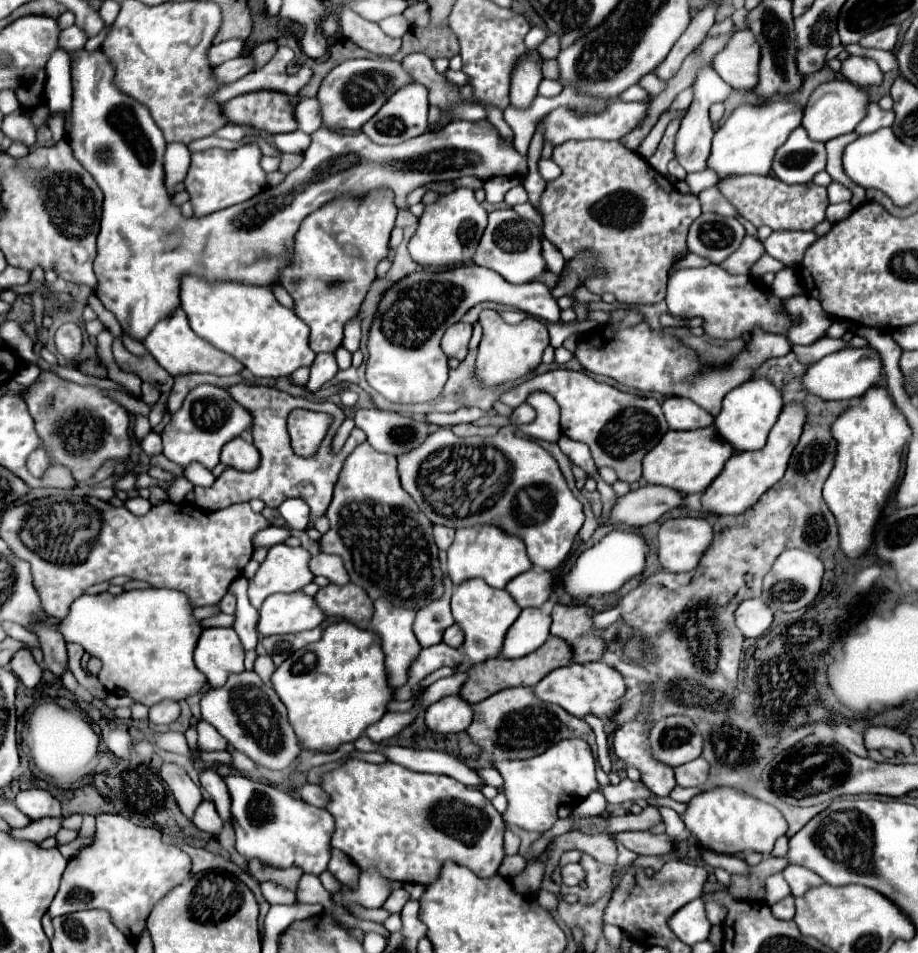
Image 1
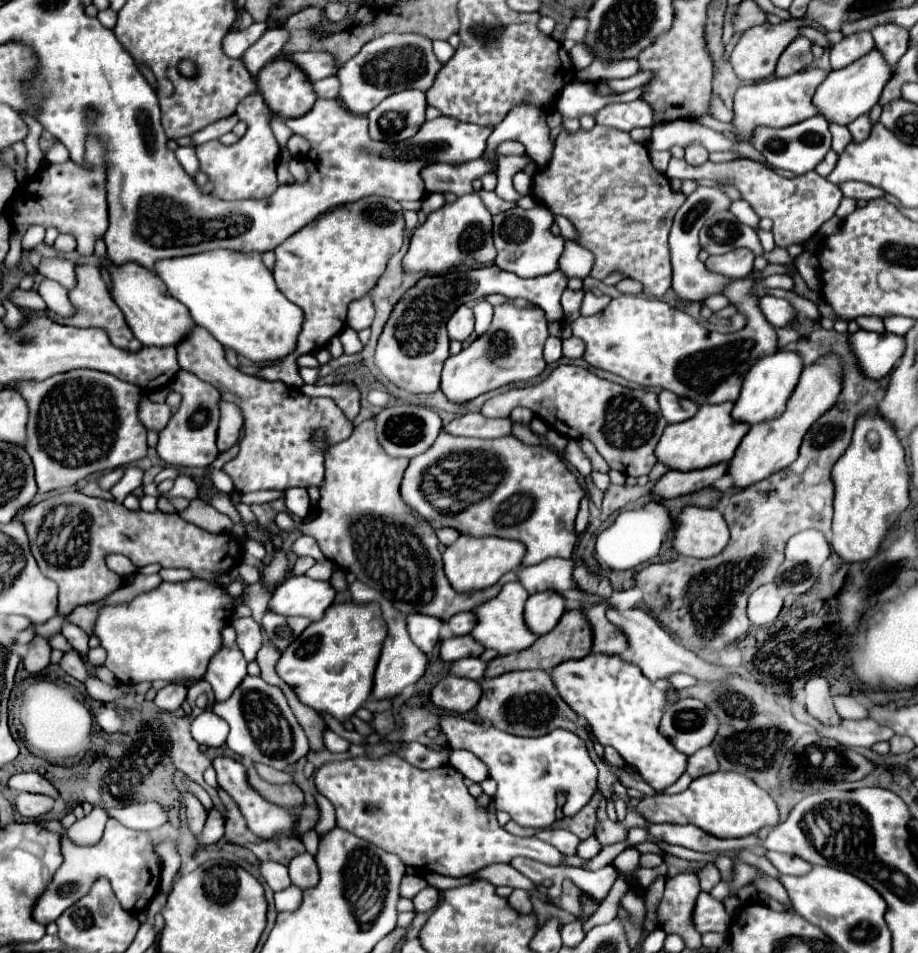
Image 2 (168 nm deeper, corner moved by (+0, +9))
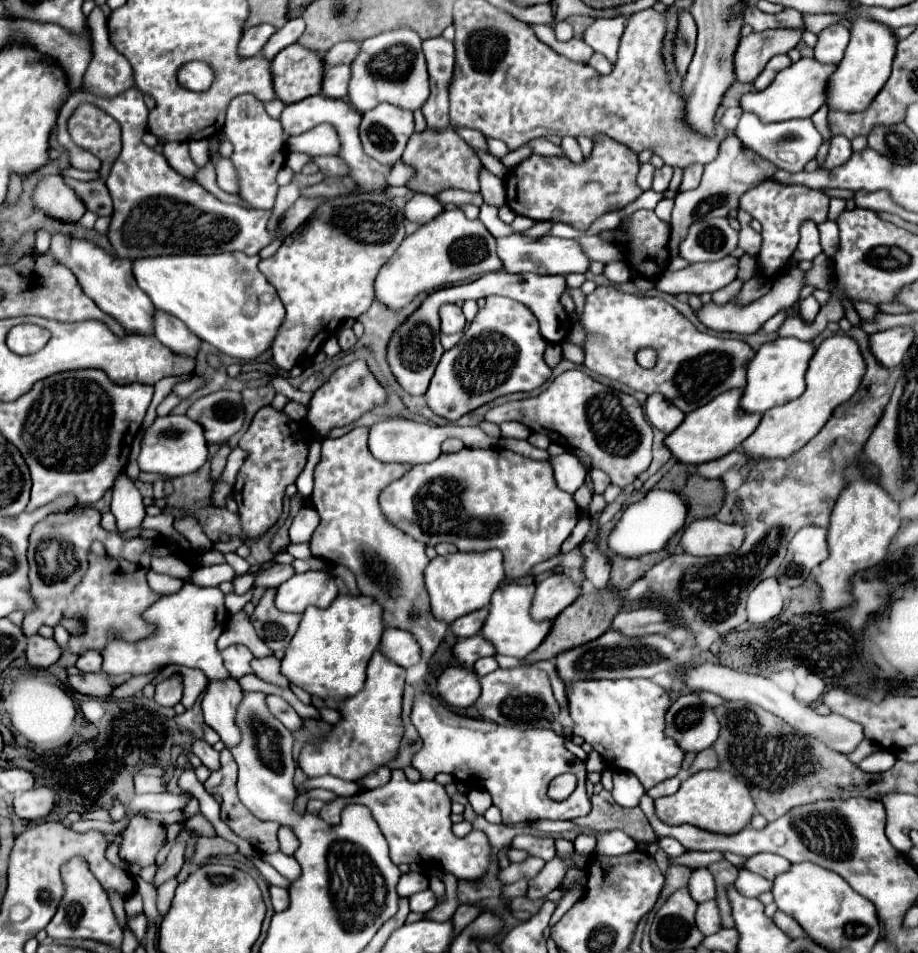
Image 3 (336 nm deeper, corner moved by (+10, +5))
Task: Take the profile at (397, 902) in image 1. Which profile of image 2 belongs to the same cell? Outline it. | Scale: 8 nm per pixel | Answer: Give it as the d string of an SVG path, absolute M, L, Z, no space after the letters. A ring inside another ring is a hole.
M404 875L402 883L400 883L400 891L402 891L402 897L414 897L418 891L422 891L424 887L428 887L426 879L422 875Z

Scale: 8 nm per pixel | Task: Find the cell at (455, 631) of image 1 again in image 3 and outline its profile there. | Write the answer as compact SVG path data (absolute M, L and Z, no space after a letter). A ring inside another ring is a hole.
M488 609L472 611L472 613L468 613L468 615L464 615L464 617L456 619L456 621L452 621L452 623L450 623L450 631L452 631L458 639L462 639L462 637L472 637L472 635L480 633L486 615L488 615Z

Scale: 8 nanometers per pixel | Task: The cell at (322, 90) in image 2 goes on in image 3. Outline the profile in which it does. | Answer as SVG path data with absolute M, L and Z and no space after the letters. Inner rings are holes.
M336 65L326 69L322 79L322 95L332 99L342 99L348 93L348 79L350 79L350 65Z

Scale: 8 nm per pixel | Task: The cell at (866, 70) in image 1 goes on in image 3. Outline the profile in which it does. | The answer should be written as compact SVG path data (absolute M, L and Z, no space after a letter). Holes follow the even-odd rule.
M832 25L828 29L824 29L818 35L818 43L814 47L814 57L820 63L828 63L828 65L838 65L844 57L846 45L850 39L850 31L844 25Z

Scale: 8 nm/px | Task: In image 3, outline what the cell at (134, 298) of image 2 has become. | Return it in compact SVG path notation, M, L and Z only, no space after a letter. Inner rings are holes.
M54 235L50 243L52 259L64 267L68 267L80 281L84 293L108 315L112 315L128 335L154 335L154 313L156 307L150 301L150 297L138 287L134 273L132 273L132 261L120 259L114 255L106 255L102 249L94 247L88 241L82 239L70 239L64 235Z

